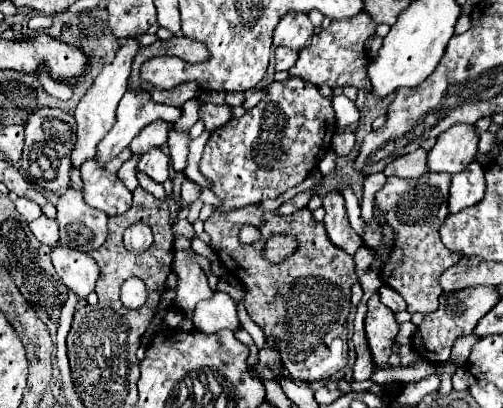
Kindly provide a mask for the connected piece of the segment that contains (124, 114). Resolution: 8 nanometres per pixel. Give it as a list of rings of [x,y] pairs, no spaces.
[[[128,90],[118,104],[116,124],[98,144],[96,162],[100,166],[106,166],[138,136],[138,132],[144,126],[156,120],[164,120],[172,124],[178,118],[180,118],[180,110],[176,106],[154,102],[146,90]]]

